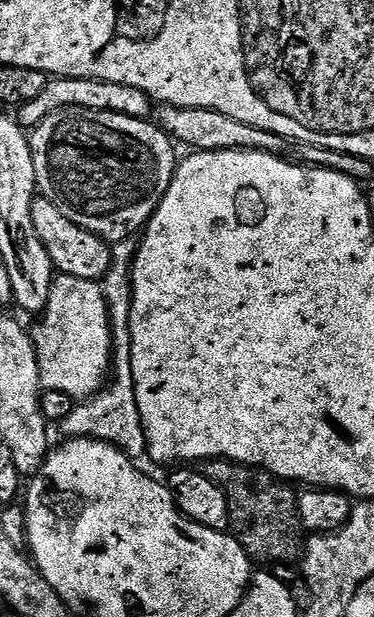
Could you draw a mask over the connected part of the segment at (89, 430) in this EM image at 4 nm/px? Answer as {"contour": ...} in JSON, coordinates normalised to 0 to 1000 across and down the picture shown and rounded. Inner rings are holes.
{"contour":[[[337,384],[297,397],[291,438],[273,452],[297,535],[299,577],[294,621],[273,627],[249,643],[201,656],[198,665],[150,687],[150,697],[176,713],[238,713],[283,716],[326,729],[348,744],[372,747],[390,736],[390,708],[364,653],[361,618],[350,590],[350,486],[356,483],[358,413],[369,410],[372,384]],[[246,712],[246,713],[243,713]]]}

